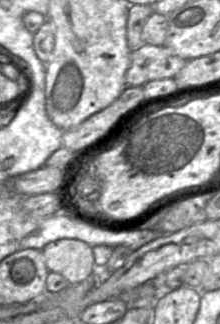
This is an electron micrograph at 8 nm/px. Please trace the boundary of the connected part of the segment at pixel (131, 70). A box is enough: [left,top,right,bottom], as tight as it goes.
[126,43,186,87]

